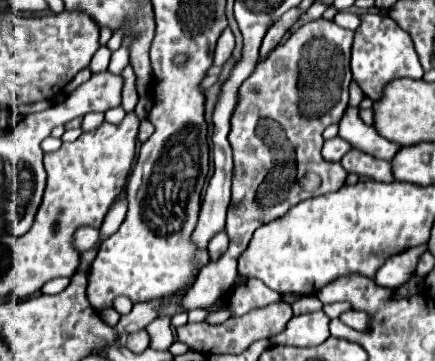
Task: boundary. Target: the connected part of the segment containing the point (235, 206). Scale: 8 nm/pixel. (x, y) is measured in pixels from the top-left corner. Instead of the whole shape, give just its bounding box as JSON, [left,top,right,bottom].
[181,18,353,312]

